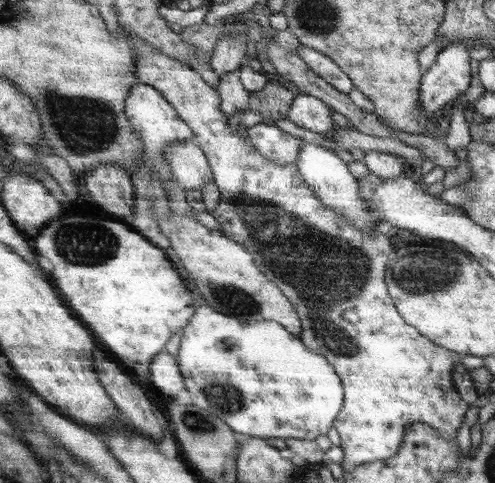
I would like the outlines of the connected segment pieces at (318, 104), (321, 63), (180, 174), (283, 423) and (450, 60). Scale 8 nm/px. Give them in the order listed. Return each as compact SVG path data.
M296 93L287 118L299 127L331 137L336 129L332 114L333 110L322 100Z
M300 44L296 54L300 55L300 58L310 66L312 72L332 84L336 90L348 94L355 87L352 79L350 79L348 74L334 60L328 58L328 56L322 54L315 48Z
M194 141L175 143L165 149L164 158L170 163L175 180L185 191L203 189L206 184L214 183L208 159Z
M200 306L196 318L184 328L180 354L176 358L180 358L185 388L193 398L193 404L212 410L212 414L224 418L232 430L260 438L314 440L330 430L346 400L346 392L334 367L324 356L308 350L302 342L300 336L292 334L278 322L260 319L248 324L216 312L210 306Z
M464 41L446 44L424 74L420 111L431 119L438 117L470 86L469 46L473 45Z

